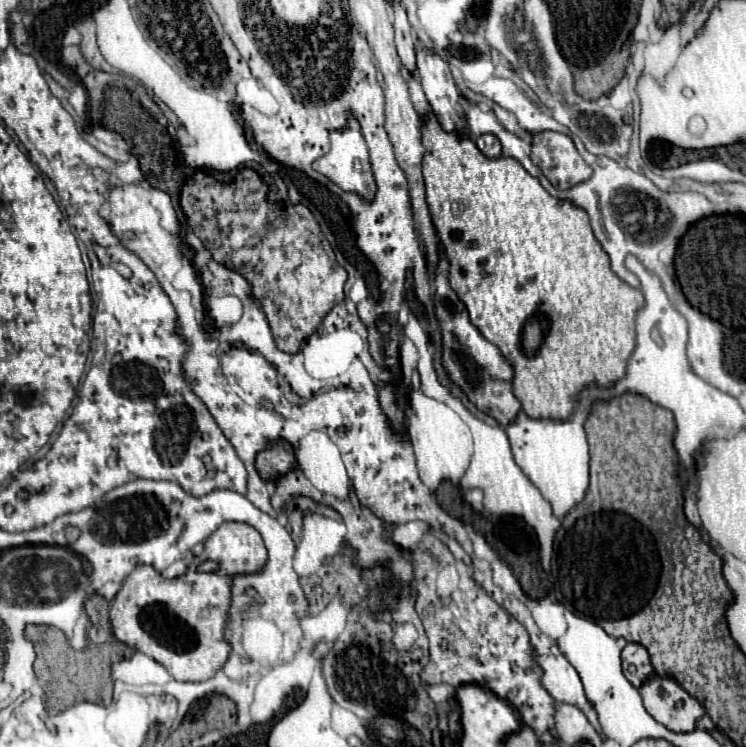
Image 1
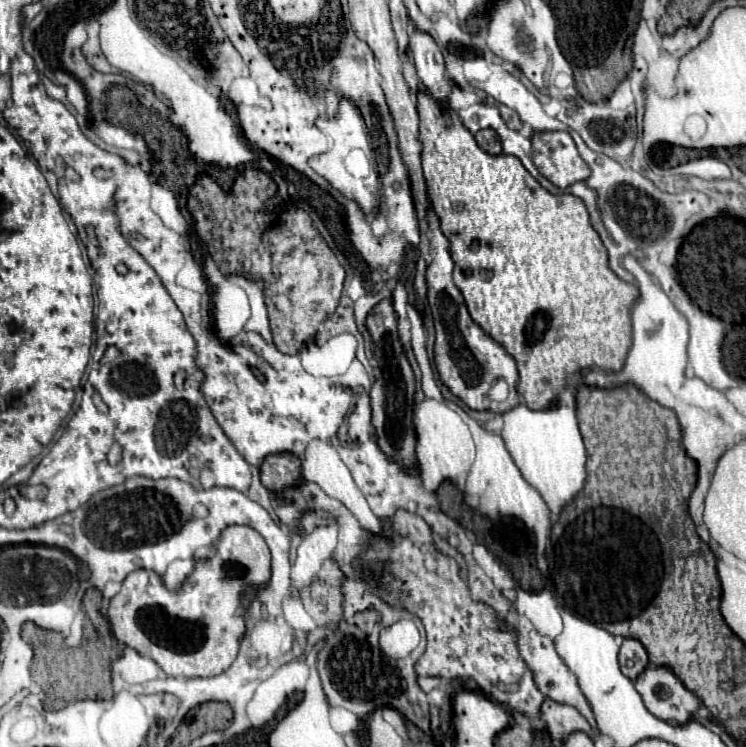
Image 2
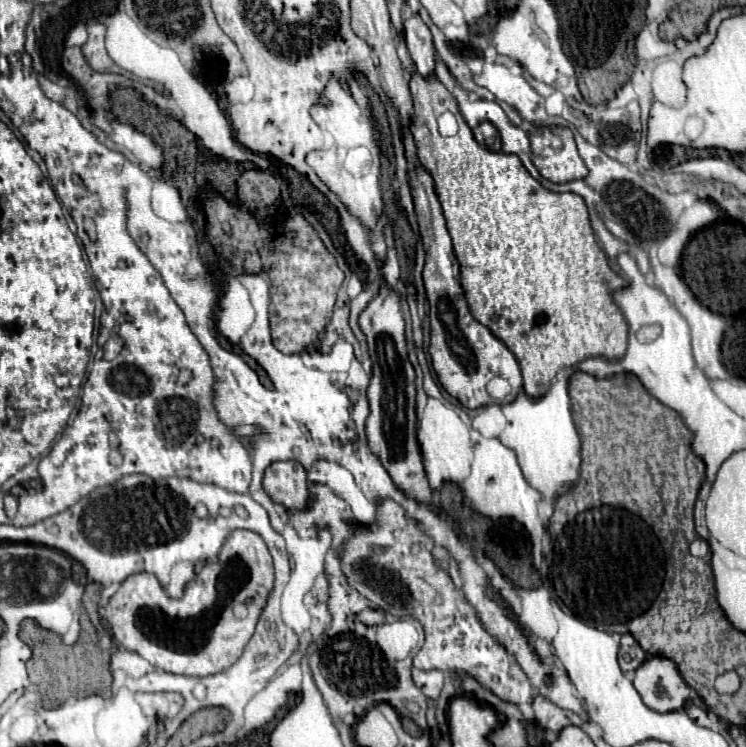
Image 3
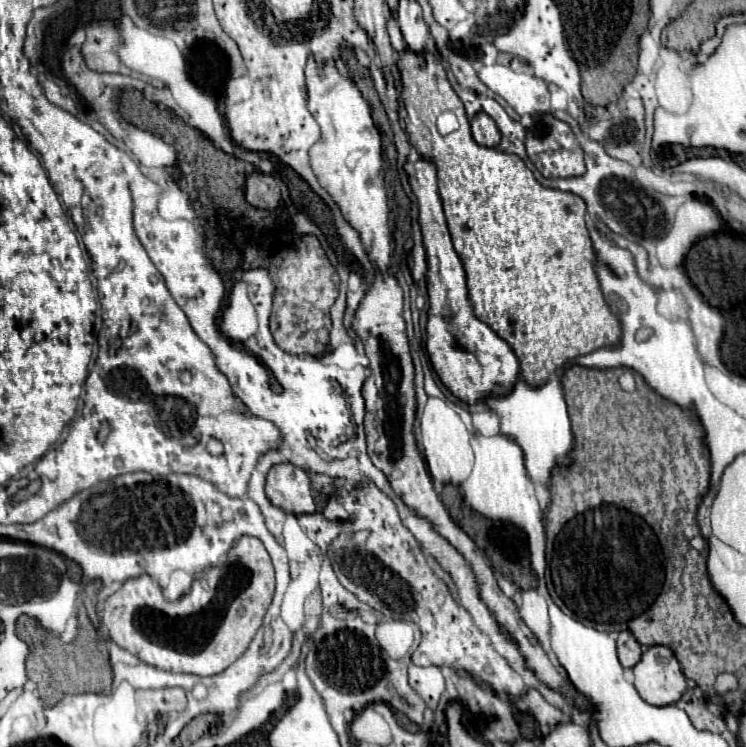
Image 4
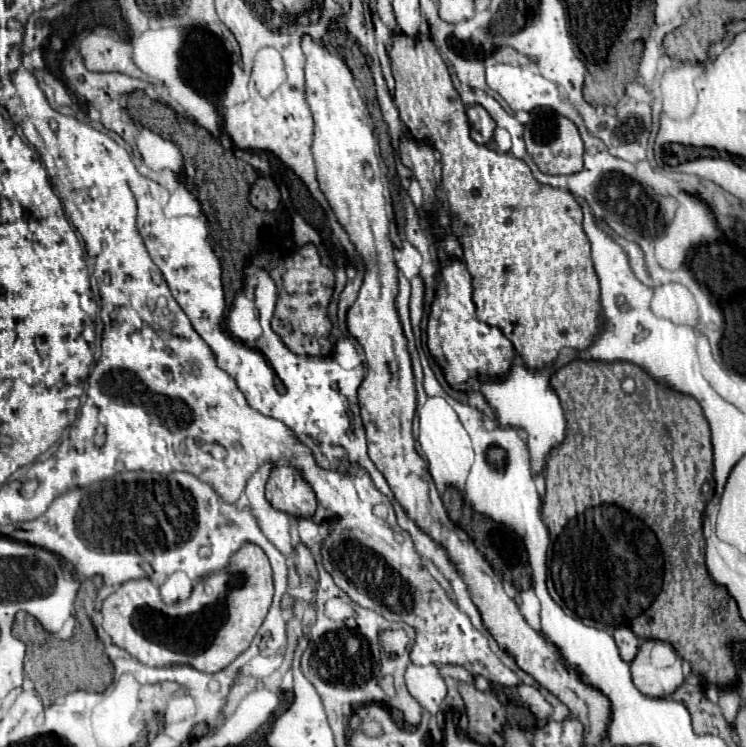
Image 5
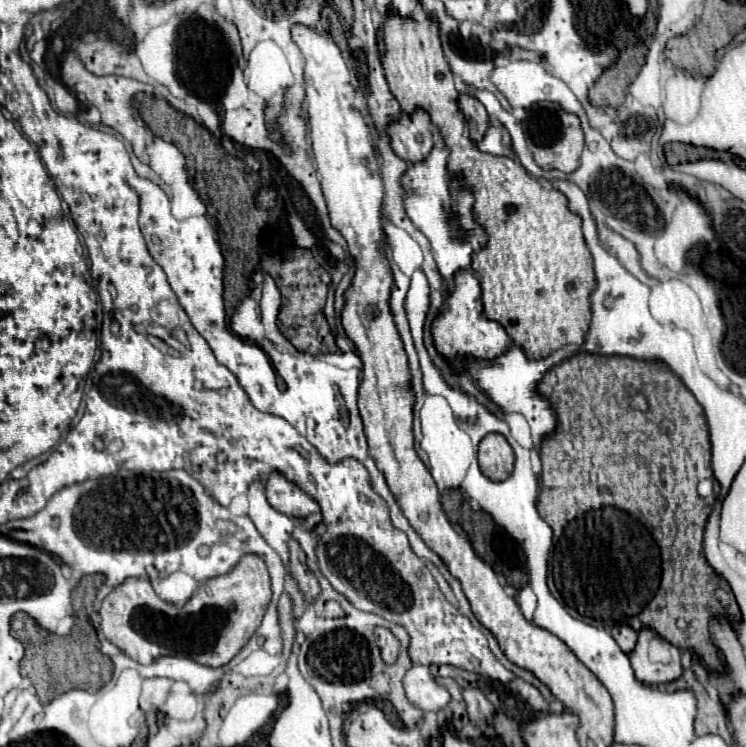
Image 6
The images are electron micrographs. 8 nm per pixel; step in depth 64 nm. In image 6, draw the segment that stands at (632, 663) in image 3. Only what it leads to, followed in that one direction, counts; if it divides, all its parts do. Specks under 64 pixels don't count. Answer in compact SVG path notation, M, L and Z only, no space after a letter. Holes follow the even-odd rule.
M614 626L612 628L612 638L618 642L618 646L630 654L634 650L634 644L638 640L638 634L630 626Z

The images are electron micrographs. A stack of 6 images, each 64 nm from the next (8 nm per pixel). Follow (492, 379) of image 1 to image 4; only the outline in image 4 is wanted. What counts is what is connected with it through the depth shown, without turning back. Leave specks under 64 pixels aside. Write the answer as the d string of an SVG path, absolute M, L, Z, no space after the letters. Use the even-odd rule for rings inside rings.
M420 158L412 164L412 192L418 200L418 222L422 228L424 248L426 248L426 280L428 280L428 340L426 350L430 354L430 362L442 380L442 384L464 404L472 406L476 402L486 400L488 390L496 390L498 384L504 392L514 388L514 380L518 380L520 366L518 358L490 326L480 322L470 306L468 290L466 290L466 274L458 254L452 248L450 232L446 226L446 218L442 212L442 202L436 186L436 168L432 162Z

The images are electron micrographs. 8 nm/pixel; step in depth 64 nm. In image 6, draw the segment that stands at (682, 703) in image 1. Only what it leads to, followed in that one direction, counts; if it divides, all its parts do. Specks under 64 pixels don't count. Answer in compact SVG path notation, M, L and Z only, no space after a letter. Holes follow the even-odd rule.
M642 630L638 634L630 664L642 684L668 684L682 676L680 650L660 638L654 630Z

